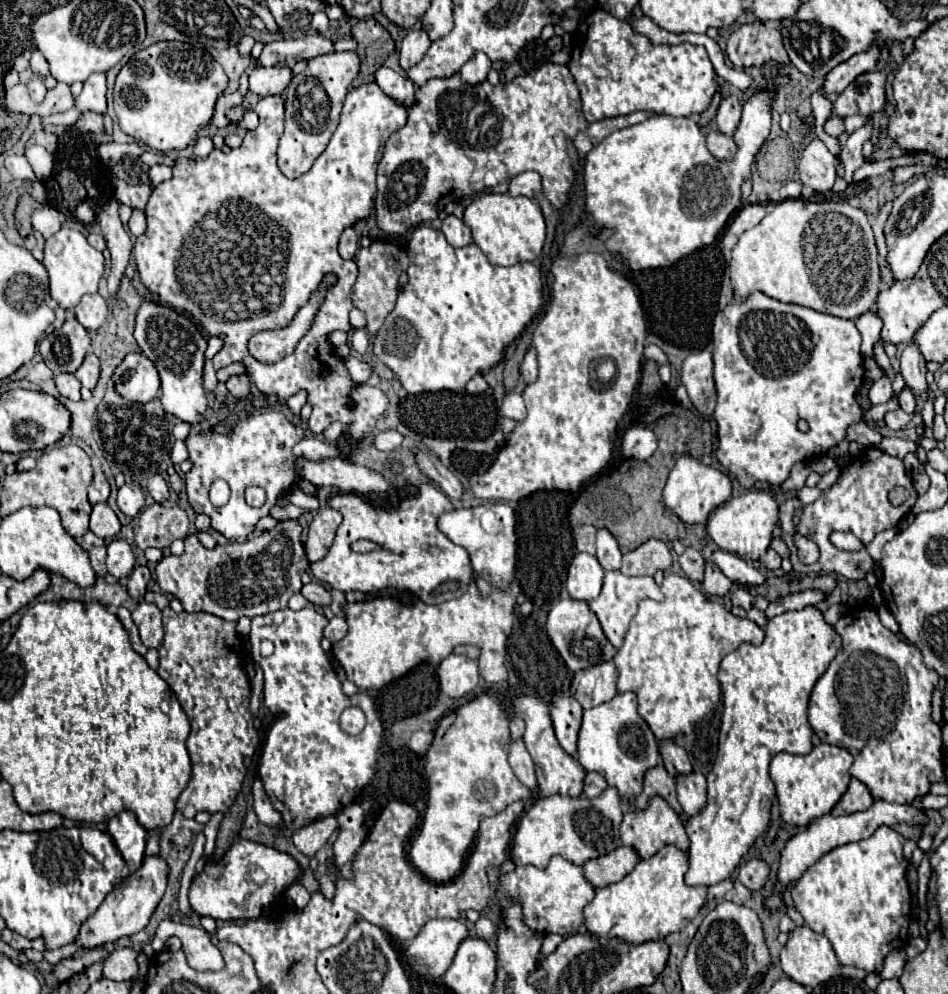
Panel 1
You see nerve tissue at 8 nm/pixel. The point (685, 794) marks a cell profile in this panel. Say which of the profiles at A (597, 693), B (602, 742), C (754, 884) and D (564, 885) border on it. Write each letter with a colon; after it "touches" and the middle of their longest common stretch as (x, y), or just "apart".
A: apart
B: apart
C: apart
D: apart

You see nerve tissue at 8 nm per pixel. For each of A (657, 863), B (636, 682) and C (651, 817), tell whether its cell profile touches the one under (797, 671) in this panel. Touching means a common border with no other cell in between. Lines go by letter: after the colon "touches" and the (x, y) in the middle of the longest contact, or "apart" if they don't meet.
A: touches (687, 871)
B: touches (729, 653)
C: touches (687, 834)

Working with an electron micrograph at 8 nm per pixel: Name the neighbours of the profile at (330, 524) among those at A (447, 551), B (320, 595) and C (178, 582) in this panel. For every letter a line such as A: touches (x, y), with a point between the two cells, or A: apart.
A: touches (334, 536)
B: apart
C: touches (306, 554)

